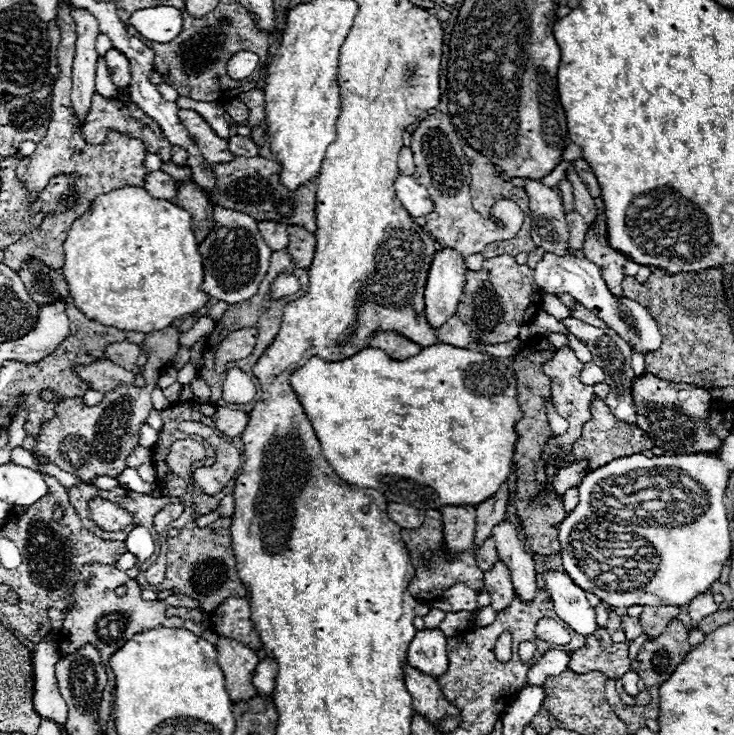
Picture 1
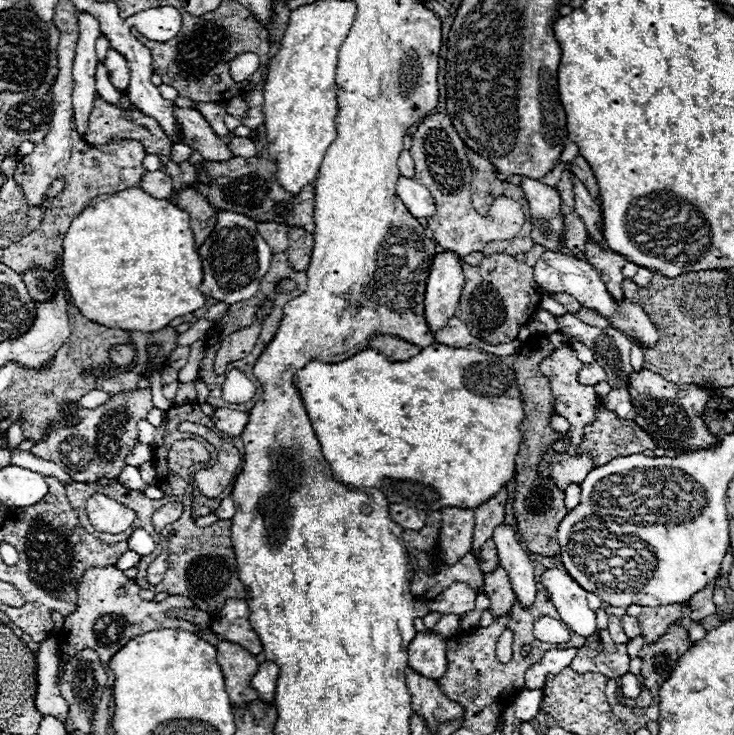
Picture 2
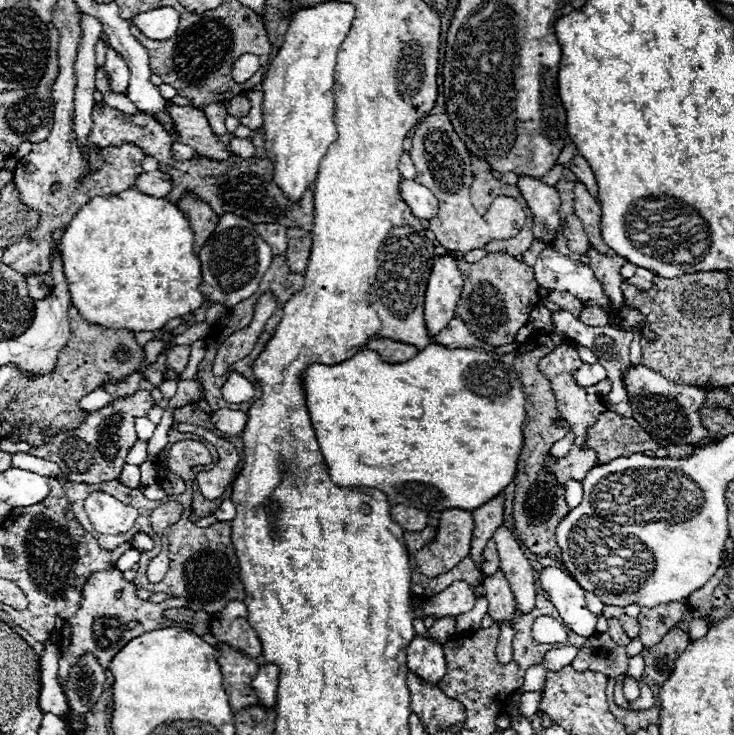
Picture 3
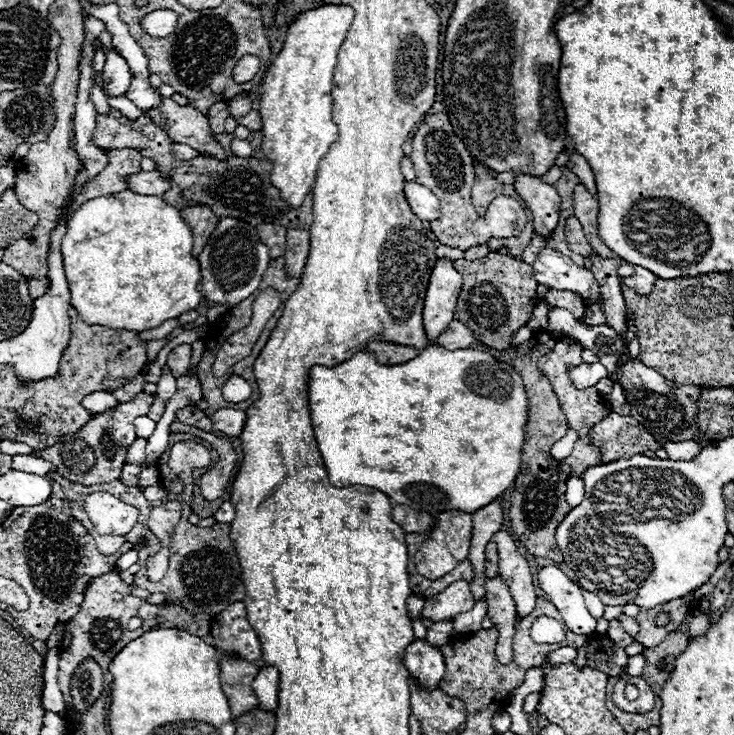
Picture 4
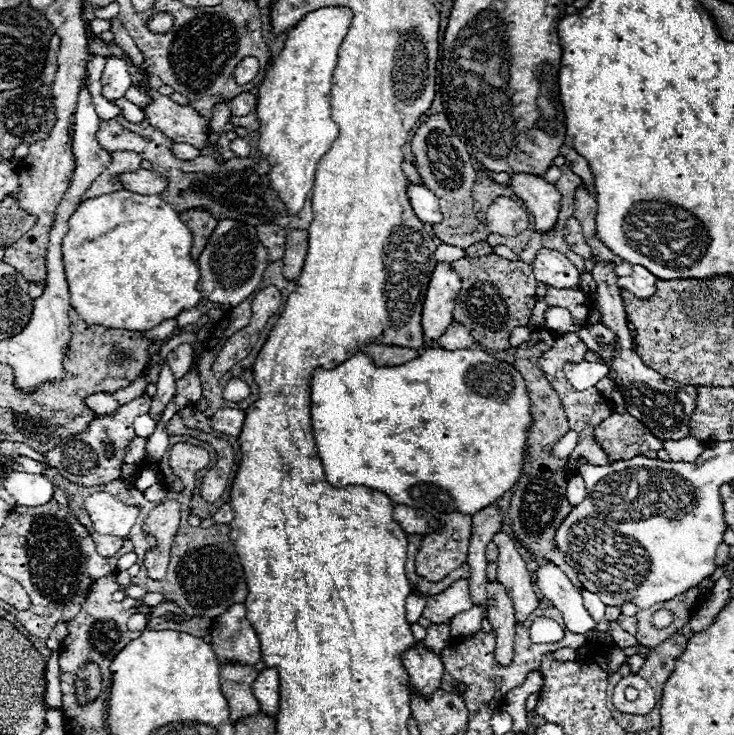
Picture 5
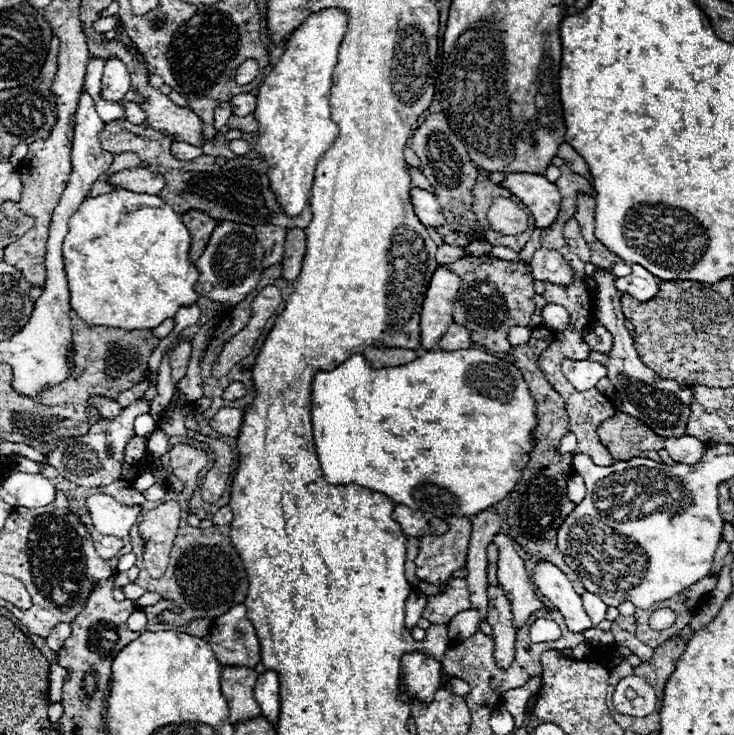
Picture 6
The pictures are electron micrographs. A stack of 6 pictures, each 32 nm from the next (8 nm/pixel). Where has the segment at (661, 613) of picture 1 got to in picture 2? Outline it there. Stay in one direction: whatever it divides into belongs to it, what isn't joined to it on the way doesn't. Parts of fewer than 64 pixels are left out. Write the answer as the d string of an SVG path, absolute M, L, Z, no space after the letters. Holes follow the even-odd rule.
M668 604L668 606L656 606L656 608L644 606L638 616L638 620L642 624L644 642L646 644L656 642L666 632L666 626L676 622L680 618L680 614L682 614L680 604Z

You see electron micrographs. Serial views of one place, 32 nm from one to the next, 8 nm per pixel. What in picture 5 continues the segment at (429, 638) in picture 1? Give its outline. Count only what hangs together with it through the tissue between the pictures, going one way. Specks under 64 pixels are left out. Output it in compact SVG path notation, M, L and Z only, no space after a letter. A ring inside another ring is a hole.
M416 642L412 648L408 648L402 662L410 676L410 686L414 686L420 694L430 696L440 688L440 680L444 676L442 658L422 646L422 642Z

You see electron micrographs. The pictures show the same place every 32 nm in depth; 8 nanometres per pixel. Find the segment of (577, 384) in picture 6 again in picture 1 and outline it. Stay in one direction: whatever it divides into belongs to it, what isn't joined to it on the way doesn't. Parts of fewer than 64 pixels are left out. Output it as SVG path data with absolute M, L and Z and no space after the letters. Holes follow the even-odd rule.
M592 362L584 364L584 368L582 368L582 372L580 372L580 380L582 380L586 386L594 386L594 384L604 382L604 376L606 376L604 370L598 368L598 366L592 364Z

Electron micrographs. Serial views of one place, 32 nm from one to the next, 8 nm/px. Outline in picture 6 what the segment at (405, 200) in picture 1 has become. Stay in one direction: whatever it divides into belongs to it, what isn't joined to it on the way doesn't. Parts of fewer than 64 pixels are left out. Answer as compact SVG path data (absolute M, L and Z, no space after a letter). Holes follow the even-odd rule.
M412 186L410 188L410 202L414 206L418 220L422 220L422 224L426 224L430 228L436 228L436 224L444 224L442 208L440 208L438 198L434 194Z

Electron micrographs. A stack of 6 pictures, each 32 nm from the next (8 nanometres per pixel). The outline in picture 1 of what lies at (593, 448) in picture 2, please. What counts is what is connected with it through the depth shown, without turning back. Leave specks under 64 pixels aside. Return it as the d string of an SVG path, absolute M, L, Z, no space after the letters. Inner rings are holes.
M594 396L592 398L592 404L590 404L590 412L592 412L592 418L582 426L582 436L572 444L572 450L566 458L558 458L558 456L550 456L544 464L544 470L546 470L546 476L548 476L548 482L552 482L554 478L554 472L556 468L564 468L566 464L574 462L574 460L588 460L588 470L596 470L600 468L602 464L608 464L610 460L614 458L622 458L622 456L630 456L630 454L638 454L638 452L644 452L644 450L652 450L654 444L652 440L638 428L638 426L630 426L626 422L620 422L614 418L614 414L610 412L610 408L604 404L602 398Z

